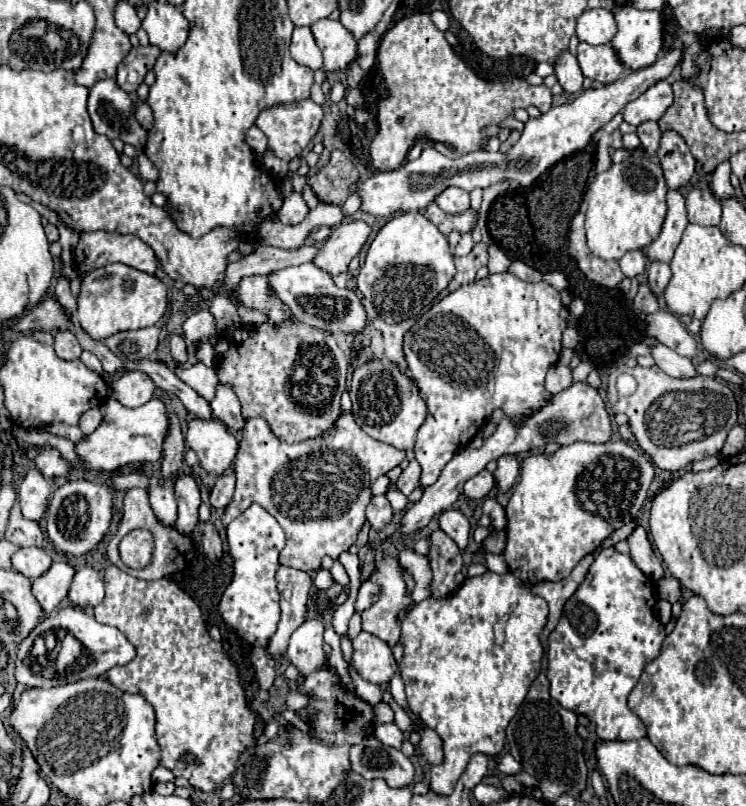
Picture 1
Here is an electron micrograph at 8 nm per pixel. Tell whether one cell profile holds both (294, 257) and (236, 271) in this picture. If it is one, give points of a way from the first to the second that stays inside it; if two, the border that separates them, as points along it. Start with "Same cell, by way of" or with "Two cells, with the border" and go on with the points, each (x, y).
Same cell, by way of (265, 264)

